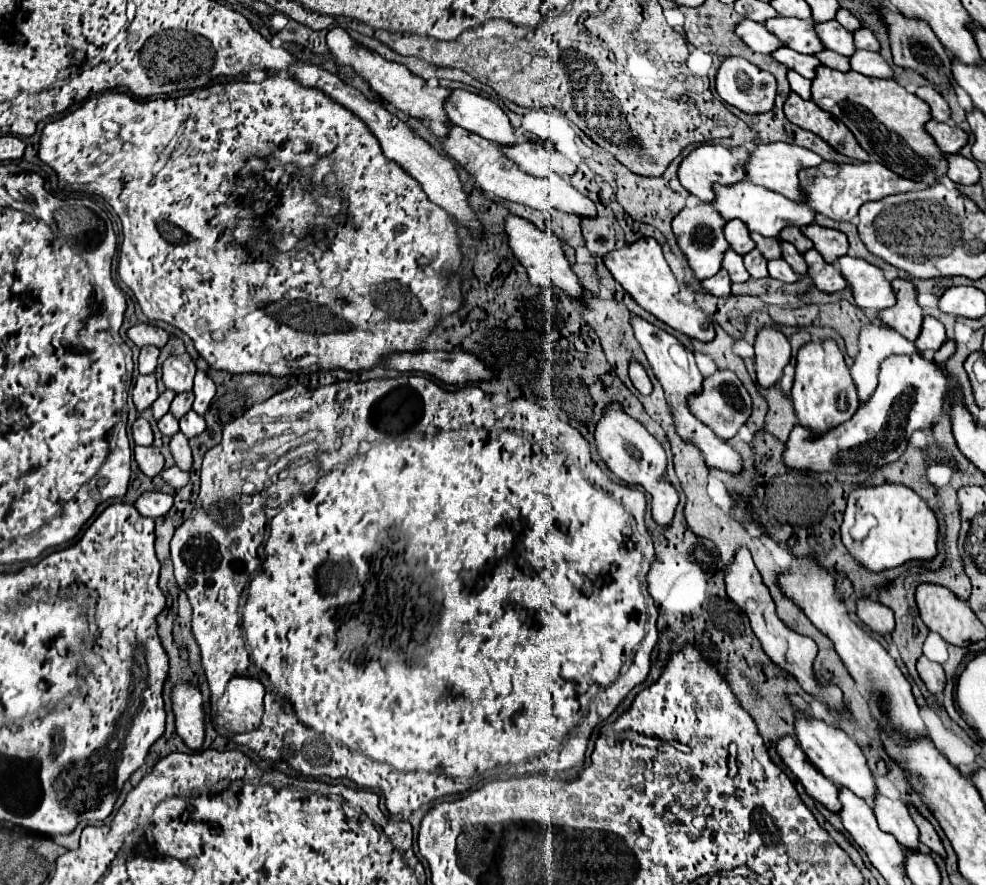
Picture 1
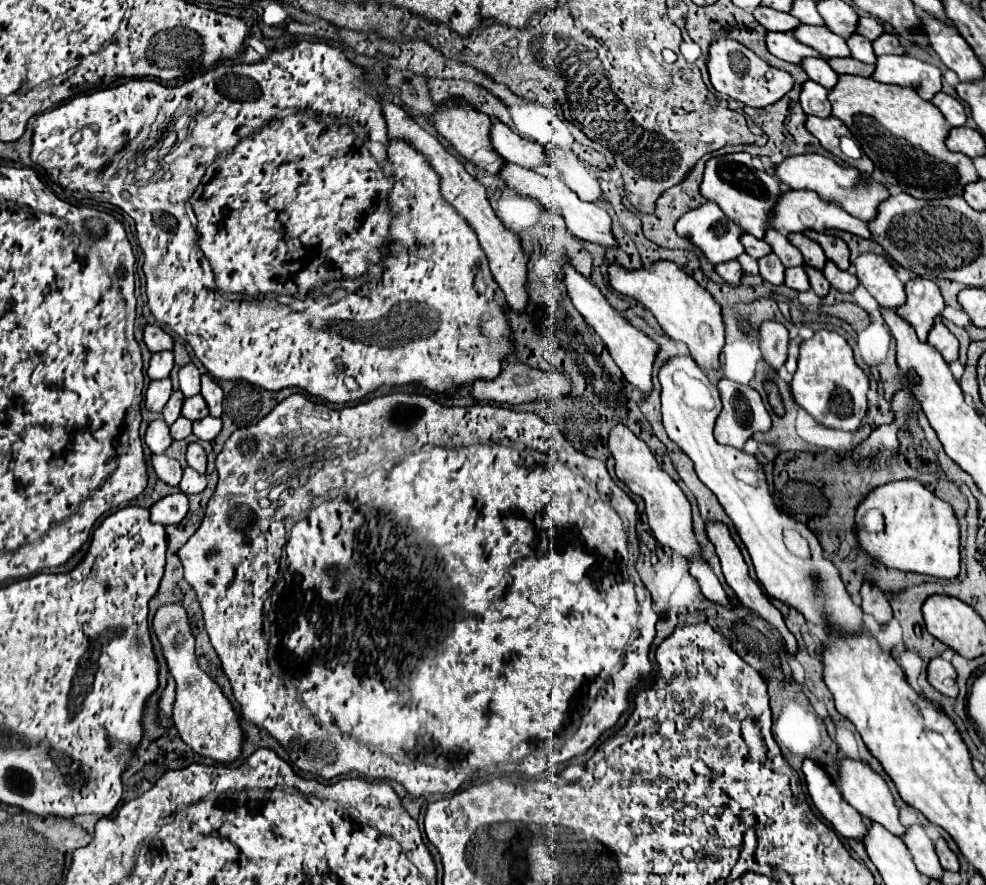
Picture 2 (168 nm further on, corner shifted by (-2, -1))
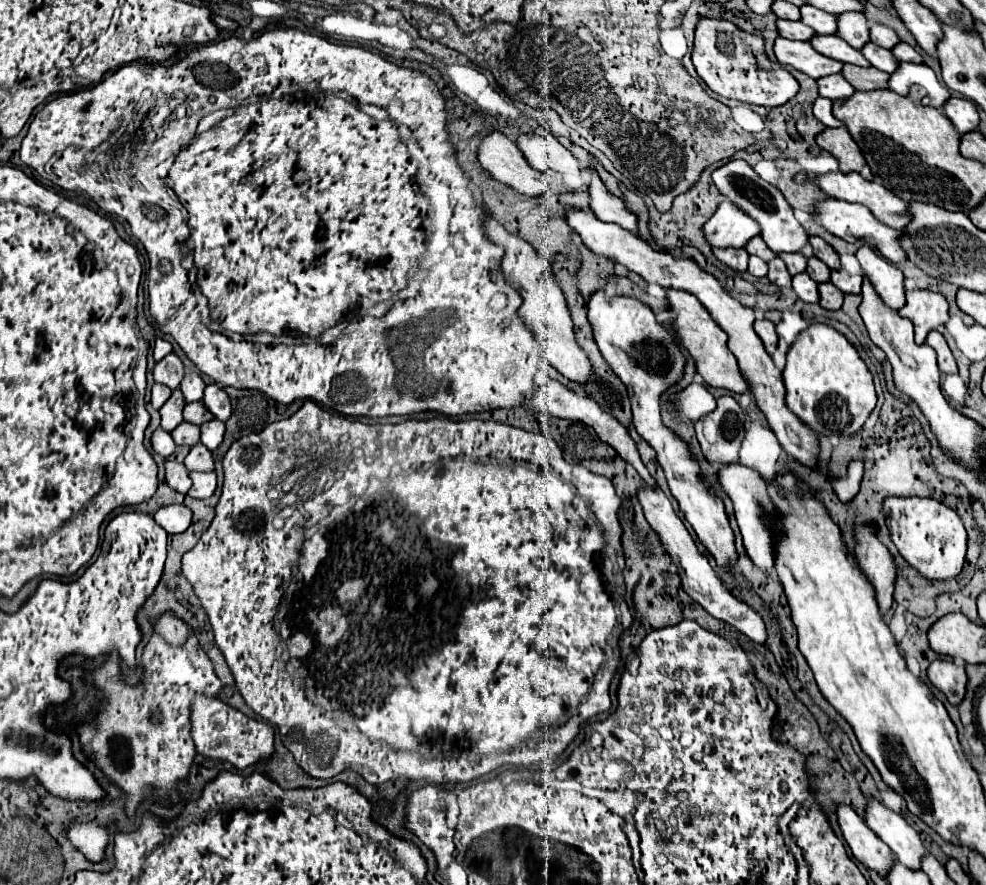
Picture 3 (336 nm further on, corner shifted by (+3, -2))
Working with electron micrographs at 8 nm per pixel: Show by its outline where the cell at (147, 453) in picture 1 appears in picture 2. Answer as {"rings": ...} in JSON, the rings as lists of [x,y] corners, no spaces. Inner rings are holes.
{"rings":[[[154,454],[152,456],[152,466],[154,466],[158,478],[164,480],[166,484],[170,484],[170,486],[178,486],[180,484],[180,478],[182,478],[184,470],[182,470],[182,466],[180,466],[178,460],[168,458],[164,454],[160,454],[160,456]]]}

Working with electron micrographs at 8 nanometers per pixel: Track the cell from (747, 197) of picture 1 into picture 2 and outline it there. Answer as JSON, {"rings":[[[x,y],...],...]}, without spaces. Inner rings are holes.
{"rings":[[[788,190],[780,196],[776,208],[774,208],[774,216],[772,216],[772,228],[776,228],[780,234],[792,234],[792,232],[804,232],[804,230],[816,230],[816,232],[824,232],[830,228],[836,230],[844,230],[850,234],[856,234],[860,238],[872,238],[870,230],[868,230],[868,222],[854,218],[852,214],[848,214],[840,204],[836,202],[824,202],[816,192],[812,190]]]}

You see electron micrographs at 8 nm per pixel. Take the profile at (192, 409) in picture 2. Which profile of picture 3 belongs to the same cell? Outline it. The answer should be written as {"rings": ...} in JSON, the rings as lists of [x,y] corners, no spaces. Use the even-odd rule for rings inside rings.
{"rings":[[[195,401],[195,403],[187,403],[185,409],[183,409],[183,419],[187,423],[195,423],[195,425],[201,425],[205,421],[211,421],[213,415],[207,411],[207,407],[201,403],[201,401]]]}

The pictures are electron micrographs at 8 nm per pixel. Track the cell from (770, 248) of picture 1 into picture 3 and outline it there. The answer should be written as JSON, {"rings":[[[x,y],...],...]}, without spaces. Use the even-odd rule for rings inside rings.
{"rings":[[[781,253],[779,257],[785,261],[787,271],[791,275],[797,275],[797,273],[805,271],[805,267],[807,267],[807,259],[805,259],[803,253]]]}

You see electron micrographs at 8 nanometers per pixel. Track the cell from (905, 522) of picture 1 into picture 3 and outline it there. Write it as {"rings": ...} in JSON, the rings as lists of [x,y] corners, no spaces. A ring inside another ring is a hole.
{"rings":[[[885,497],[883,513],[887,517],[891,541],[899,549],[901,557],[923,577],[945,581],[961,573],[967,551],[967,533],[953,509],[925,497]]]}

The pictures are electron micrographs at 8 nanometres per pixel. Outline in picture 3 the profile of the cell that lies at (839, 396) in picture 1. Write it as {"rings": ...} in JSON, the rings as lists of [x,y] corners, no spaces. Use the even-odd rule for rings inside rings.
{"rings":[[[815,323],[799,333],[783,371],[787,407],[815,433],[849,437],[859,431],[877,403],[873,377],[857,349],[833,327]]]}

